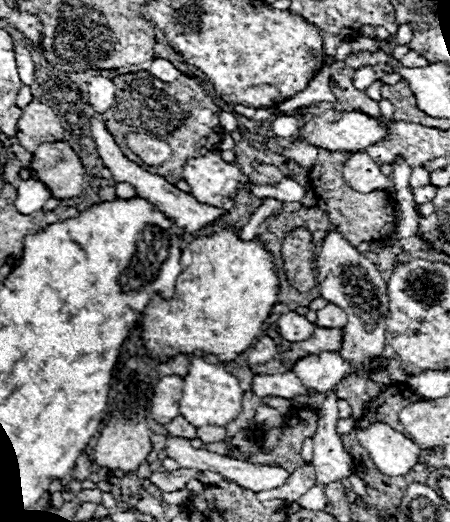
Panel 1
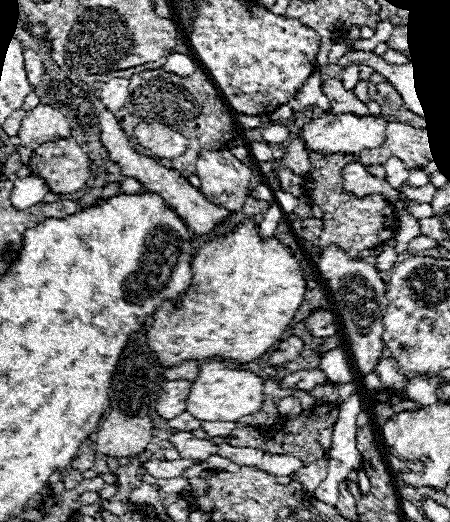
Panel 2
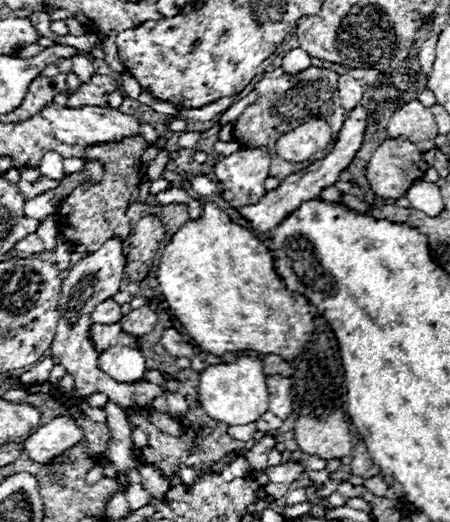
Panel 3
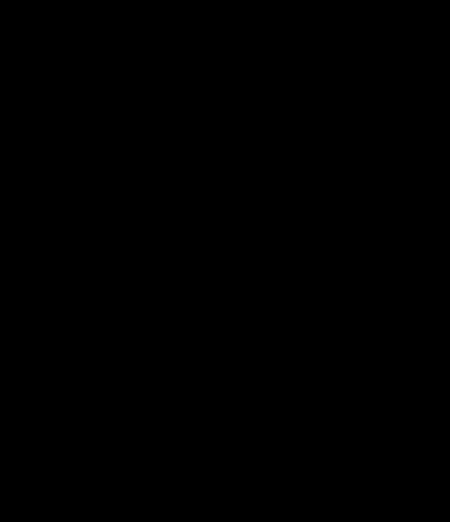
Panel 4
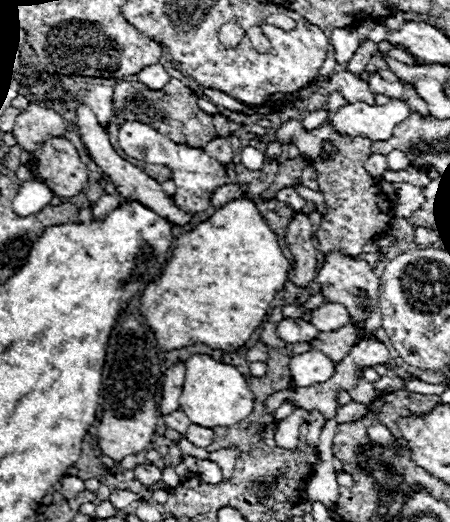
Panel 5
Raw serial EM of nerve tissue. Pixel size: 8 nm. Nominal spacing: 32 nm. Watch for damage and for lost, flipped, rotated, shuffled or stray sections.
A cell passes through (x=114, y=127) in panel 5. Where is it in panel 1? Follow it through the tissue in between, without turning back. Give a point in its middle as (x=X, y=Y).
(x=182, y=114)

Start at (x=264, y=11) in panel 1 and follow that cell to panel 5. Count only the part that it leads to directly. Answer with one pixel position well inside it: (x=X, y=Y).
(x=177, y=2)

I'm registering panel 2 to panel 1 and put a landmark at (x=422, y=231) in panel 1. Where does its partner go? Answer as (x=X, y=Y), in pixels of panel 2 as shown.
(x=425, y=233)

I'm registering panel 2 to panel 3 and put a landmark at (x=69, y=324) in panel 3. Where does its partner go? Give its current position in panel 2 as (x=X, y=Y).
(x=367, y=327)

